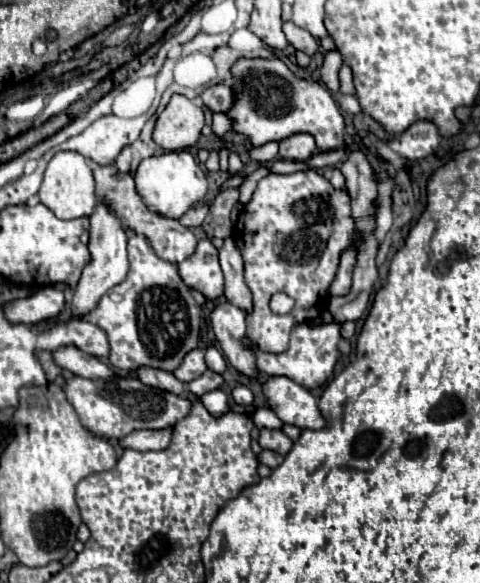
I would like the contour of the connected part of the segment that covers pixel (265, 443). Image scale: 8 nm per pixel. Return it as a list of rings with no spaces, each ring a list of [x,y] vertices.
[[[262,429],[258,443],[262,449],[270,449],[270,451],[276,451],[280,455],[286,455],[292,447],[290,437],[286,437],[282,431],[272,431],[272,429]]]

